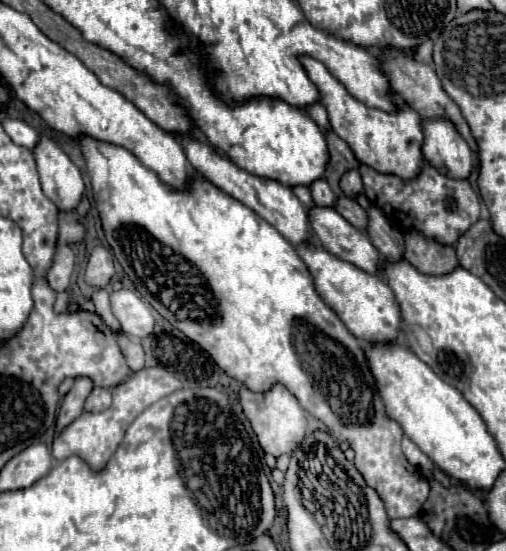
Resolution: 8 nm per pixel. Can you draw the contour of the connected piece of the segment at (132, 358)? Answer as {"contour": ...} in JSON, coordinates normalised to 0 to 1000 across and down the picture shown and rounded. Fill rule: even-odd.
{"contour":[[[233,603],[233,628],[241,632],[241,642],[249,650],[249,661],[269,675],[269,672],[281,672],[285,664],[285,639],[281,639],[281,628],[273,617],[249,610],[245,603]]]}

